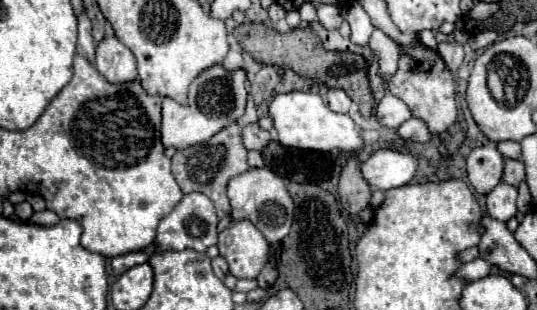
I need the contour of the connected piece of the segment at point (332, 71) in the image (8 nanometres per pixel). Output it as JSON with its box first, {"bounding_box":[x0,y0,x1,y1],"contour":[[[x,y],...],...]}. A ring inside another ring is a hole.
{"bounding_box":[234,23,374,117],"contour":[[[242,23],[234,29],[234,37],[238,39],[240,47],[250,53],[258,63],[264,65],[276,65],[276,67],[288,67],[294,73],[298,73],[300,77],[308,77],[308,79],[316,79],[318,83],[324,83],[328,87],[334,89],[344,89],[350,99],[354,103],[358,103],[362,117],[370,117],[372,109],[374,109],[374,97],[370,93],[370,85],[368,85],[368,63],[364,57],[360,55],[348,55],[348,53],[332,53],[332,51],[324,51],[324,47],[320,47],[320,39],[316,39],[314,31],[310,27],[298,27],[288,31],[286,35],[280,35],[274,29],[268,29],[262,23]]]}

